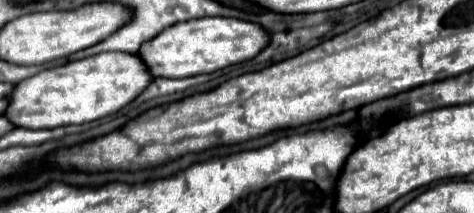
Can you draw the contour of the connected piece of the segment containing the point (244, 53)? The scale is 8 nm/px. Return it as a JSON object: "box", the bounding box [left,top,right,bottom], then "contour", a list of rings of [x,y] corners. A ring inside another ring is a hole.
{"box":[140,17,270,77],"contour":[[[202,17],[164,29],[154,37],[154,41],[148,41],[140,49],[140,57],[146,61],[154,77],[192,77],[200,73],[214,73],[228,65],[254,59],[268,45],[270,33],[258,23],[234,17]]]}

